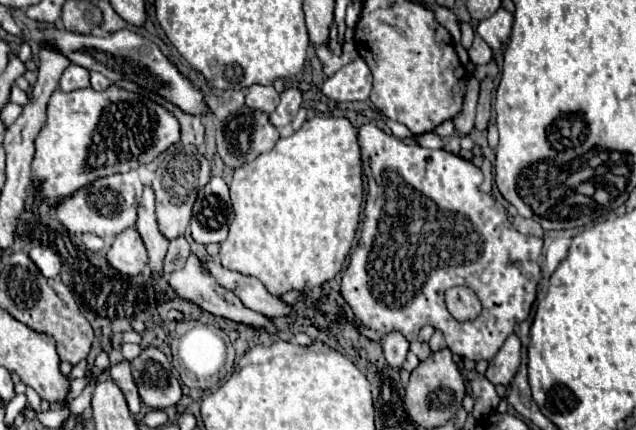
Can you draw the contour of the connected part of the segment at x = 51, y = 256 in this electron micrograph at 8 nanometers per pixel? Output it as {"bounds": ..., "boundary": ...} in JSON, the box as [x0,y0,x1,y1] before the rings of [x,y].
{"bounds":[30,247,62,279],"boundary":[[[34,247],[30,251],[30,259],[36,263],[36,267],[40,267],[44,277],[52,277],[54,279],[54,277],[60,275],[62,263],[60,263],[60,257],[52,249],[48,249],[48,247]]]}

